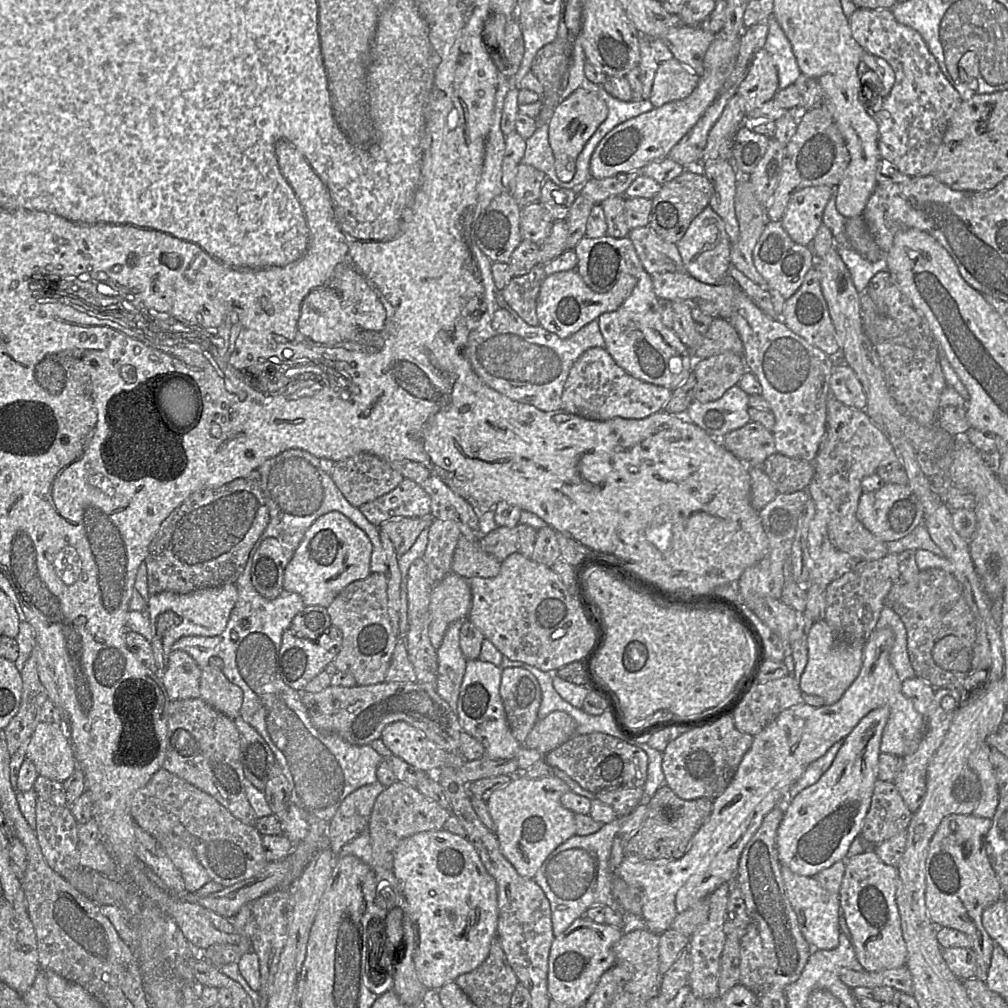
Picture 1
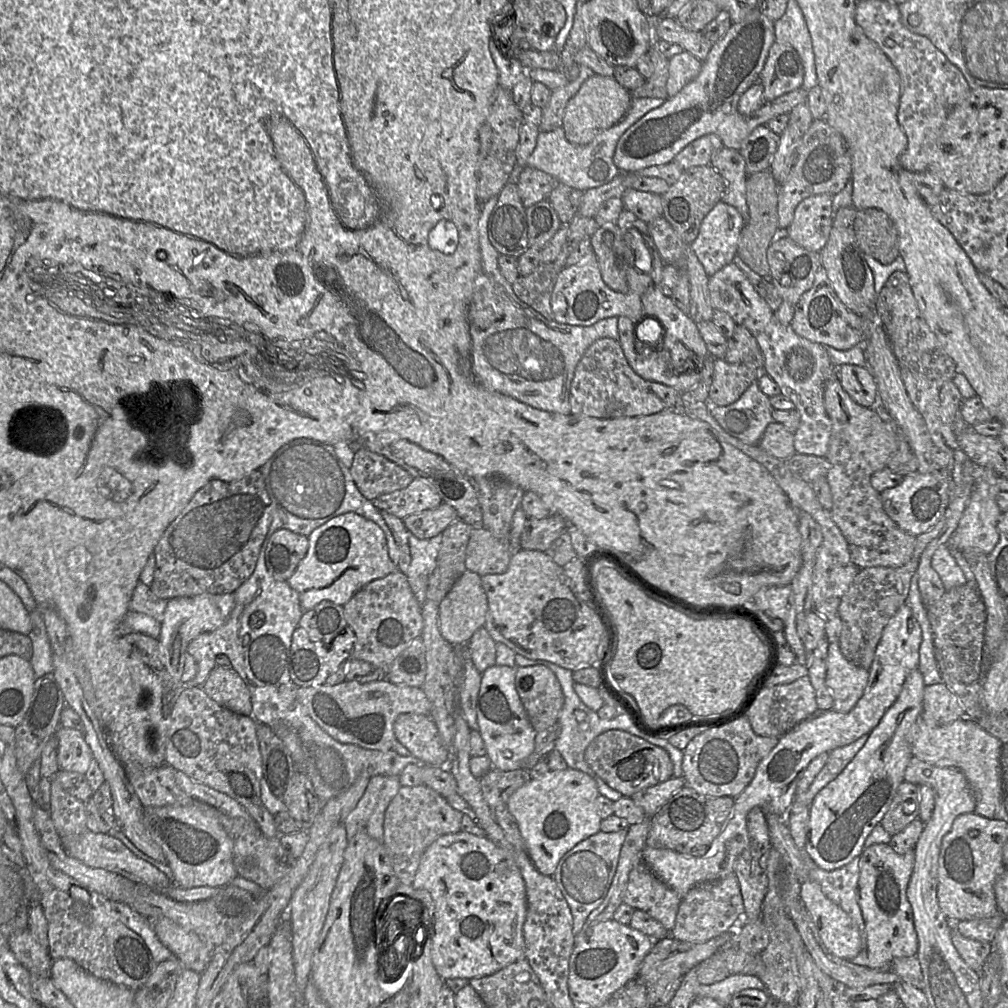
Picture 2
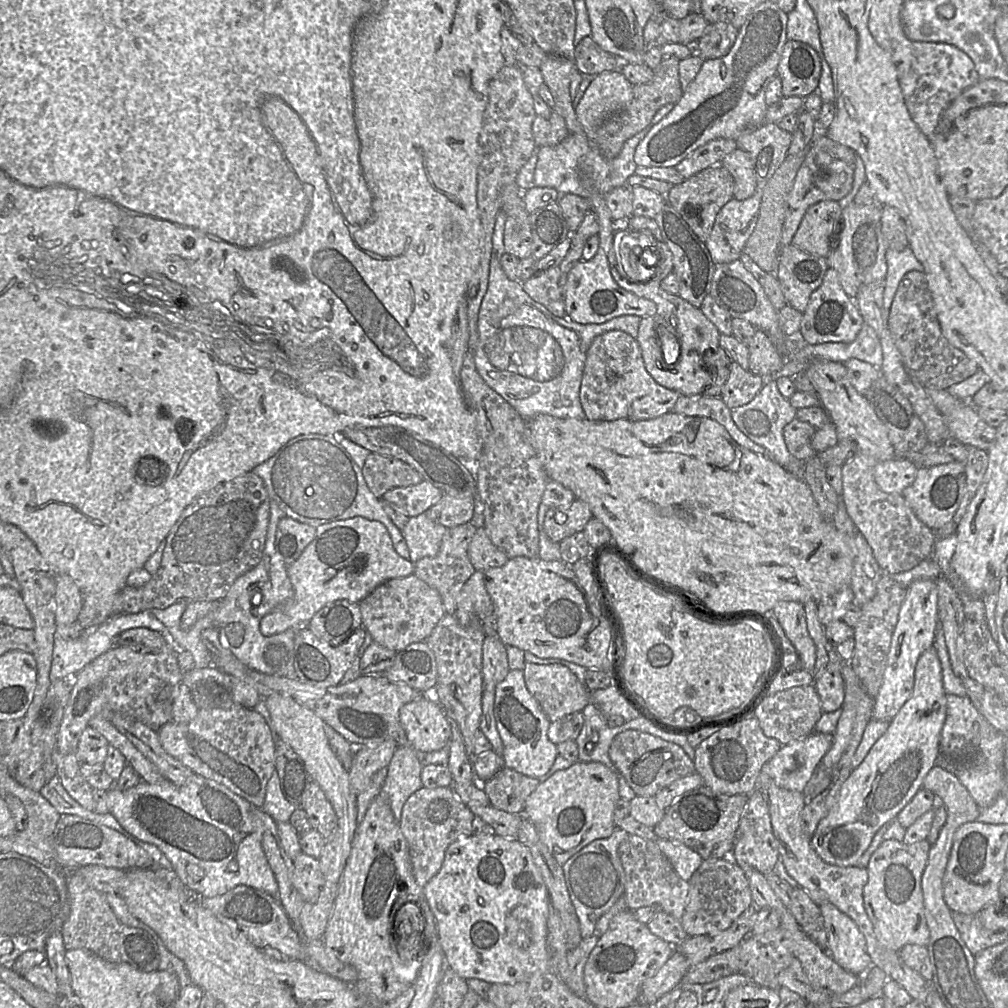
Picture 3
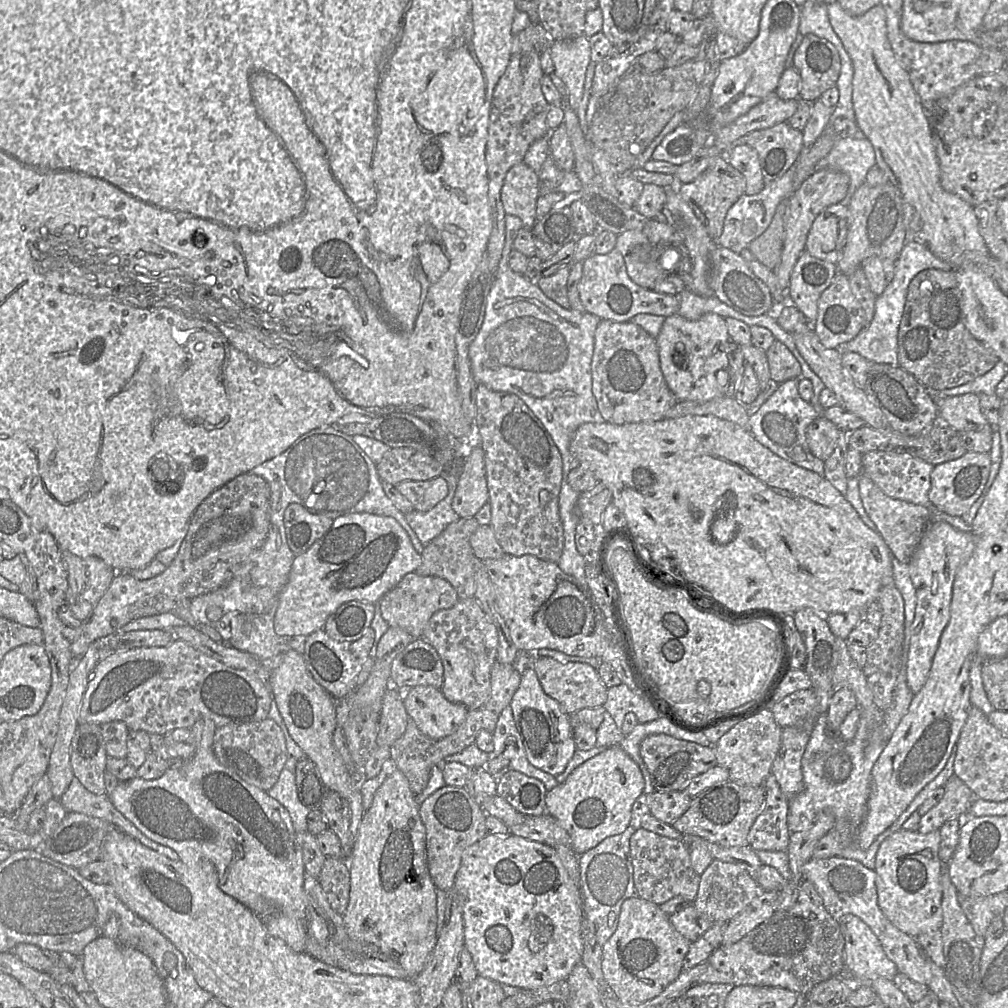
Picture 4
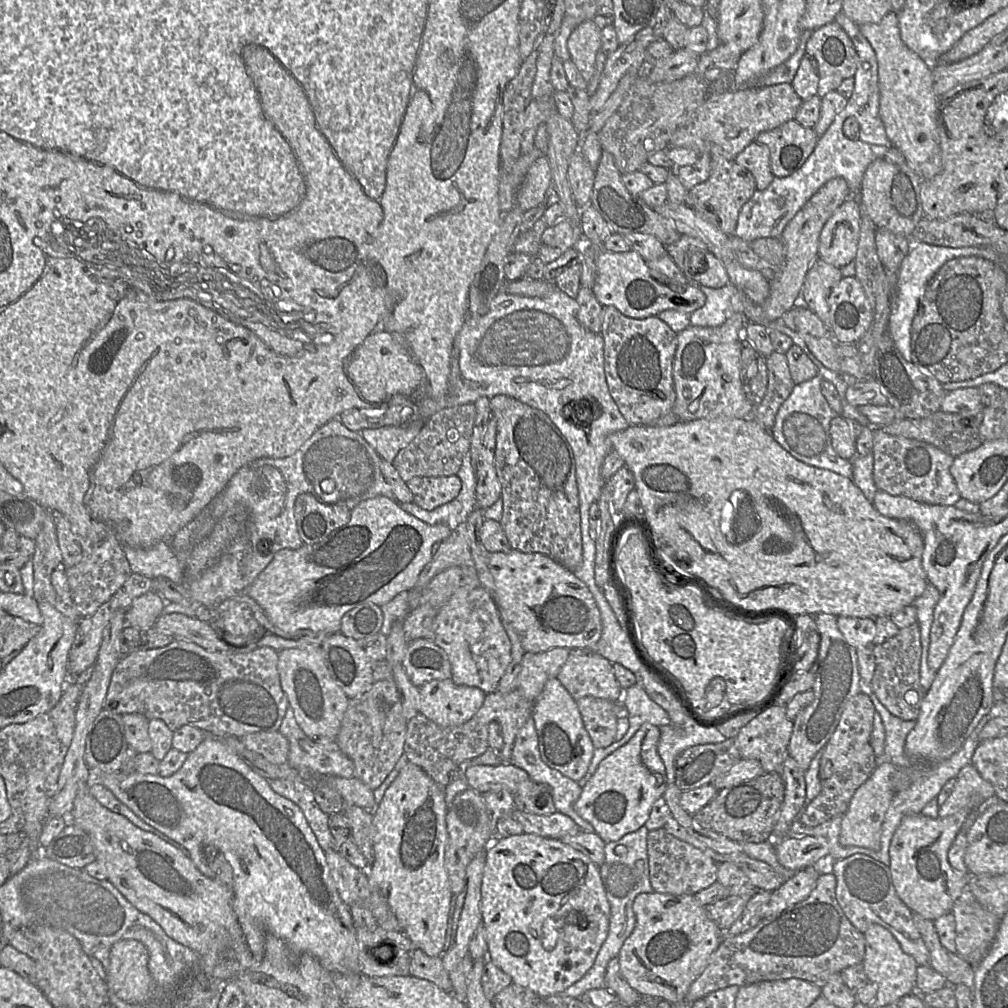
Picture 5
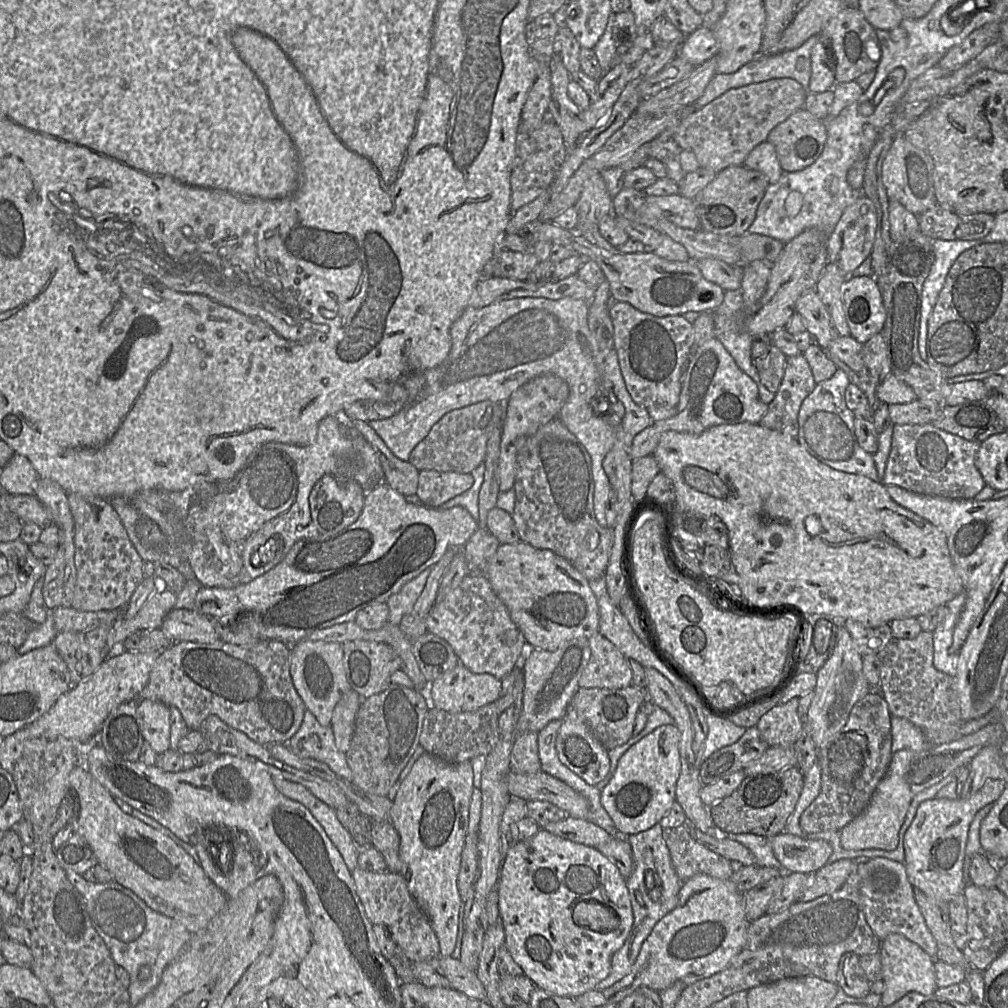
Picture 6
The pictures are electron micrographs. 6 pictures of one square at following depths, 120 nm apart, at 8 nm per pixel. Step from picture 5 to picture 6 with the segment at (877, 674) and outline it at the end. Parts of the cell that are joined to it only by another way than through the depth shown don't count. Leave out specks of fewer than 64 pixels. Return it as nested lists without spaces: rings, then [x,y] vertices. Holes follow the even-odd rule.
[[[922,630],[913,639],[892,639],[879,653],[881,671],[881,690],[887,701],[892,715],[905,718],[922,731],[939,729],[942,727],[960,726],[963,722],[960,718],[959,703],[956,694],[952,690],[952,676],[937,670],[933,664],[934,643],[933,633]]]

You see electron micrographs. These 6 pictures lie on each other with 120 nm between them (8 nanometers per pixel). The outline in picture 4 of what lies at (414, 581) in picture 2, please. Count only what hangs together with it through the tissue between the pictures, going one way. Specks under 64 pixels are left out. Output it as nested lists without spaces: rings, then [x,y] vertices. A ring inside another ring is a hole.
[[[444,475],[442,477],[448,482],[447,496],[427,512],[420,512],[413,509],[411,512],[405,514],[406,524],[423,545],[429,544],[448,525],[460,519],[459,515],[452,508],[452,499],[458,484],[458,477],[452,475]]]

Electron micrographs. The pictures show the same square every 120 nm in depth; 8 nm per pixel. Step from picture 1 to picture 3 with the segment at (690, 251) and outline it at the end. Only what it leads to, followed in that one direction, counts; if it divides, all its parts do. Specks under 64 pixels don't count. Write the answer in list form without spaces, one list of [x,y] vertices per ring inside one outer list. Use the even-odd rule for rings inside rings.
[[[758,184],[757,191],[751,197],[745,200],[737,200],[735,198],[732,198],[720,209],[720,211],[718,212],[715,218],[712,231],[706,240],[707,248],[715,264],[730,263],[740,258],[746,241],[748,240],[748,238],[755,229],[759,216],[761,199],[762,199],[762,190]]]

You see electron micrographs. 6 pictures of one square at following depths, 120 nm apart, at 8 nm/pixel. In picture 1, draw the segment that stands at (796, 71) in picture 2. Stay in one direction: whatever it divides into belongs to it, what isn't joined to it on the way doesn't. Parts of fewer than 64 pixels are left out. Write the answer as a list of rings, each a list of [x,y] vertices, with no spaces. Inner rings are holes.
[[[765,49],[755,53],[737,84],[736,96],[744,101],[746,116],[779,90],[778,71],[772,56]]]

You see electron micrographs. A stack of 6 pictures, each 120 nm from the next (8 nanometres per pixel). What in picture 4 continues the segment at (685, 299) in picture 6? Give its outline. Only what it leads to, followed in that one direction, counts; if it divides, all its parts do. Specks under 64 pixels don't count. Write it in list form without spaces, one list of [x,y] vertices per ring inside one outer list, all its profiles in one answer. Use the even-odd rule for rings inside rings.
[[[617,249],[603,255],[594,254],[583,261],[578,292],[586,313],[613,322],[629,322],[638,314],[667,317],[677,314],[680,308],[678,295],[661,294],[635,284],[627,273],[624,257]]]

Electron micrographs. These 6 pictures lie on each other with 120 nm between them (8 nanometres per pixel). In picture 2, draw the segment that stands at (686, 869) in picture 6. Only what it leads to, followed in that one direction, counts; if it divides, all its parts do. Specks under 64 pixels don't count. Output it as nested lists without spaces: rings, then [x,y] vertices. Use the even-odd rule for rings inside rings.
[[[640,861],[629,872],[623,904],[648,913],[667,930],[671,930],[681,898]]]

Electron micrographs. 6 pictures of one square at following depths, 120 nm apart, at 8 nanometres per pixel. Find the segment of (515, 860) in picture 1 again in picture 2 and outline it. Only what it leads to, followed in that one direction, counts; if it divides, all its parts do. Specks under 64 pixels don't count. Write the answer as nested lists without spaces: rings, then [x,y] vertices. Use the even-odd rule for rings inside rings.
[[[571,768],[548,771],[531,779],[511,795],[507,802],[507,810],[517,822],[527,854],[537,871],[543,875],[552,876],[559,861],[569,850],[600,832],[602,818],[598,813],[596,801],[599,796],[596,776]]]

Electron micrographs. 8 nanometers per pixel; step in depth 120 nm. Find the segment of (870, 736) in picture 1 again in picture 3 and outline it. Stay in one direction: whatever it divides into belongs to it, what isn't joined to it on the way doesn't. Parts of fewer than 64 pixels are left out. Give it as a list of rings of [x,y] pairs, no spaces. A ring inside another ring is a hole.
[[[934,646],[919,658],[911,697],[889,722],[885,733],[876,741],[864,760],[851,772],[841,787],[839,797],[817,826],[811,846],[826,863],[841,867],[855,866],[870,845],[876,832],[897,814],[921,789],[928,772],[937,765],[941,756],[940,734],[947,715],[947,694],[943,686],[941,662]]]

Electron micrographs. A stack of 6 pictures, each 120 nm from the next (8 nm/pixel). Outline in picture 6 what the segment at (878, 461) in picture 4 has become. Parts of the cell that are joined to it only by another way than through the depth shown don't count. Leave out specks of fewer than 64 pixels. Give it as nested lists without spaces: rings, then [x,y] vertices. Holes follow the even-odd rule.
[[[931,423],[893,425],[891,451],[882,478],[884,485],[952,499],[974,499],[986,486],[975,465],[981,443],[965,440]]]

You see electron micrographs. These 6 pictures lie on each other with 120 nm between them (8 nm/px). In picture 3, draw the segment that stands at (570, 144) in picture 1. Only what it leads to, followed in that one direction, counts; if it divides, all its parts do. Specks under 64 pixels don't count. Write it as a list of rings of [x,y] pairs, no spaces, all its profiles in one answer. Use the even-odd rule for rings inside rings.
[[[620,69],[596,75],[575,107],[577,119],[587,136],[610,116],[623,110],[633,98],[633,85]]]

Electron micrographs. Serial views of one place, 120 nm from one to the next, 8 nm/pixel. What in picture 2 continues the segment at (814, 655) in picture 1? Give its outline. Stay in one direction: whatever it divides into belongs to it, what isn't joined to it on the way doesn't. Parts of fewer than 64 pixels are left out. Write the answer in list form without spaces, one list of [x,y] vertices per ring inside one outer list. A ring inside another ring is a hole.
[[[838,645],[827,647],[826,663],[826,683],[834,698],[832,710],[848,713],[862,697],[869,672],[848,662]]]

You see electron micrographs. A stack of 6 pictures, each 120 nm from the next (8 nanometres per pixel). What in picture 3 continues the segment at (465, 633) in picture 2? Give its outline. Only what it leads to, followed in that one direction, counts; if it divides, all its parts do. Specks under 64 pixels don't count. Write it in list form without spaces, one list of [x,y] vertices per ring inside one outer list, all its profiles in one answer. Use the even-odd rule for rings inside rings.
[[[475,571],[457,597],[453,613],[461,626],[483,627],[486,617],[494,613],[494,604],[486,590],[483,572]]]

